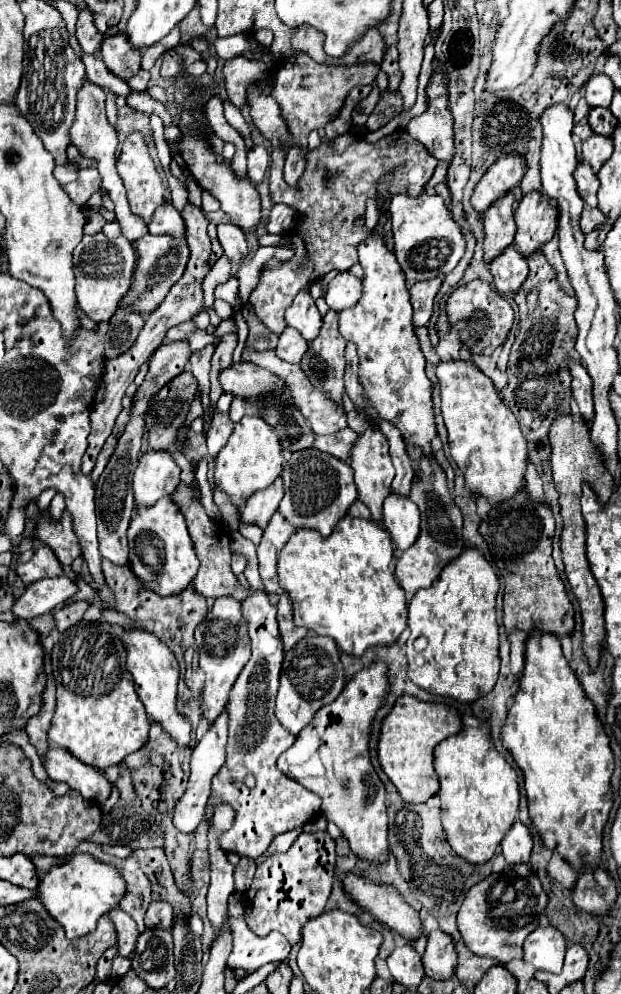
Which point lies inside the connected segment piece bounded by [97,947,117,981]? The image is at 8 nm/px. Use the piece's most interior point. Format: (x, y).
(104, 968)

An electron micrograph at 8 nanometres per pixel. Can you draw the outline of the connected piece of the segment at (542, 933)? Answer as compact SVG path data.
M545 925L537 927L523 943L523 961L531 963L535 969L561 973L565 957L565 937L559 929Z

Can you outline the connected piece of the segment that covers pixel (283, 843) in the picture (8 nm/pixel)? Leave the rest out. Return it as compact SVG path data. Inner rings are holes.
M296 829L277 835L271 842L267 851L261 857L255 860L256 866L258 867L261 865L265 858L272 854L287 851L295 841L297 835L298 833L296 833Z

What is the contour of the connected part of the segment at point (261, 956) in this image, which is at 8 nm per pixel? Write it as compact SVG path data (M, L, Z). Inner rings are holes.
M229 917L229 929L231 929L231 937L233 937L233 951L227 959L227 965L231 969L241 967L241 969L253 973L267 963L287 959L287 955L291 951L289 941L285 941L285 937L281 933L273 931L265 937L257 937L245 925L243 917L239 917L239 919Z

